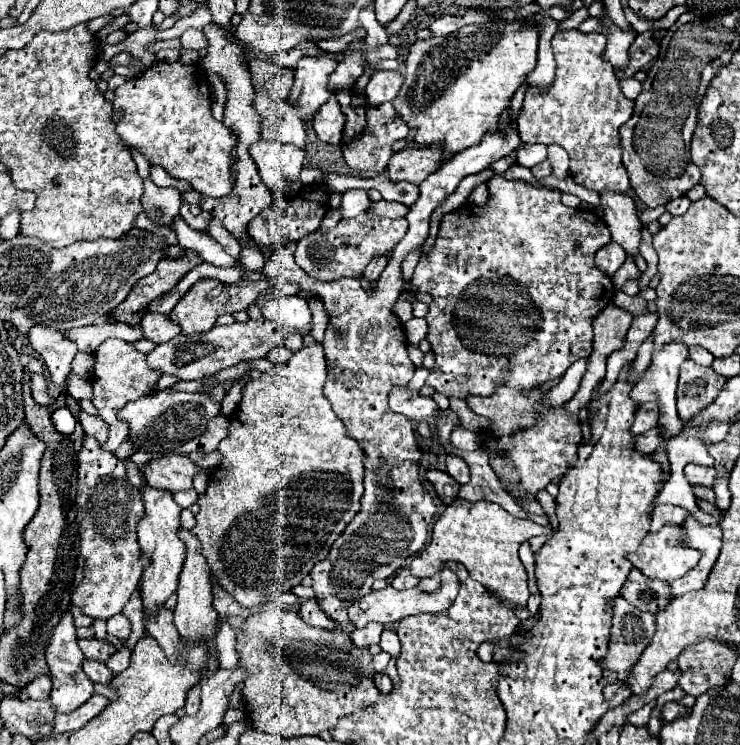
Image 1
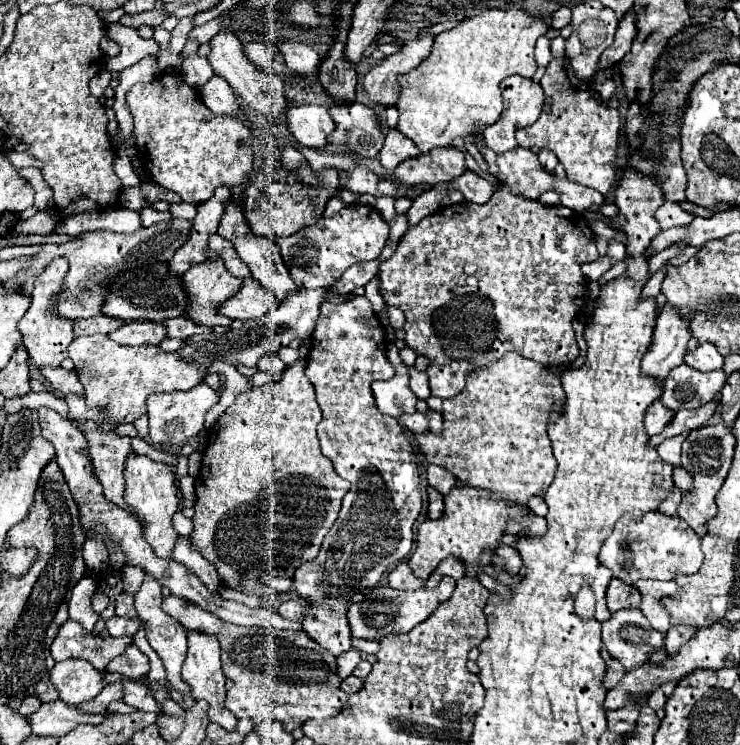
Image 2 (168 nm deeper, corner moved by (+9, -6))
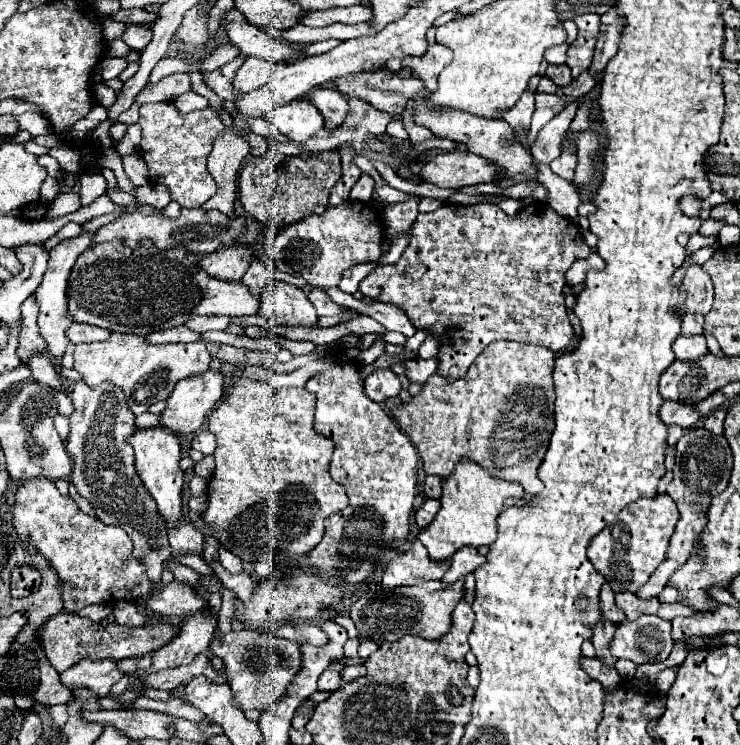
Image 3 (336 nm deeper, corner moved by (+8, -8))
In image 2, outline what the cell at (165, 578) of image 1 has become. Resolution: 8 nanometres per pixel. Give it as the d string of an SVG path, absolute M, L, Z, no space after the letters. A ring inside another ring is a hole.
M130 456L126 460L124 478L126 478L124 502L128 508L134 510L134 516L142 526L144 540L152 546L154 554L158 554L160 558L170 558L174 544L178 540L178 534L172 528L172 514L180 508L176 476L174 476L172 468L166 464L154 462L146 456Z

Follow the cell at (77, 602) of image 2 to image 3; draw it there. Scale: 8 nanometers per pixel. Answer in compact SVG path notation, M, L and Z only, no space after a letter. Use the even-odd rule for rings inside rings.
M93 604L93 606L87 606L87 608L79 610L79 614L89 618L89 620L93 620L93 622L101 622L105 616L111 614L111 610L113 608L109 604Z

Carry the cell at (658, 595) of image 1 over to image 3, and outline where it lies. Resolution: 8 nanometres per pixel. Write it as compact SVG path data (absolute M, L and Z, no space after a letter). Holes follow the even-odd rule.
M607 582L601 586L601 592L599 592L599 608L603 618L613 624L621 624L625 620L625 614L615 606L615 594L611 592Z

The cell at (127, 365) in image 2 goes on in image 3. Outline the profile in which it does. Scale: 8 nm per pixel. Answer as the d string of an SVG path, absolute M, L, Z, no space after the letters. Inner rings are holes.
M111 334L103 342L79 344L75 346L73 356L75 370L83 374L83 380L87 384L95 386L103 380L111 380L113 384L121 386L135 416L147 412L153 402L167 400L179 380L205 372L211 362L211 354L201 340L191 344L147 344L147 340L137 334Z

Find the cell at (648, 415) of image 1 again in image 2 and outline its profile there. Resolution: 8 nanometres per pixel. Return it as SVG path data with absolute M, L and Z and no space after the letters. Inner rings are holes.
M660 400L652 402L650 408L648 408L646 414L644 414L644 428L646 428L646 434L648 434L648 436L658 434L658 430L662 430L662 426L666 426L666 422L670 422L672 416L674 416L674 414L670 414L670 410L666 410Z

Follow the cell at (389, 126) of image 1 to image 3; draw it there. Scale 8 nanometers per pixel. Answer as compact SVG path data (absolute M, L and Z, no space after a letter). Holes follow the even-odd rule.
M315 88L315 90L307 92L305 98L311 104L315 104L315 108L323 114L327 130L335 130L349 112L347 100L343 96L339 96L339 92L329 90L329 88Z

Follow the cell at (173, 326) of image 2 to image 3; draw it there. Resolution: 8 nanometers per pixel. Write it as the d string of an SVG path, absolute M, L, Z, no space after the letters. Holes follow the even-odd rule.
M197 316L187 326L195 332L209 332L209 330L225 330L229 326L229 316Z

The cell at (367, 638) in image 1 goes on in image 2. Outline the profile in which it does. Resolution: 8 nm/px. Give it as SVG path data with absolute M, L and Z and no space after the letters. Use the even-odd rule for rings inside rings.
M352 648L352 650L348 650L346 654L340 654L340 656L338 656L338 672L342 674L342 678L346 678L346 676L352 674L352 670L354 670L354 668L358 666L358 662L362 660L360 656L362 656L362 652L356 650L356 648Z

